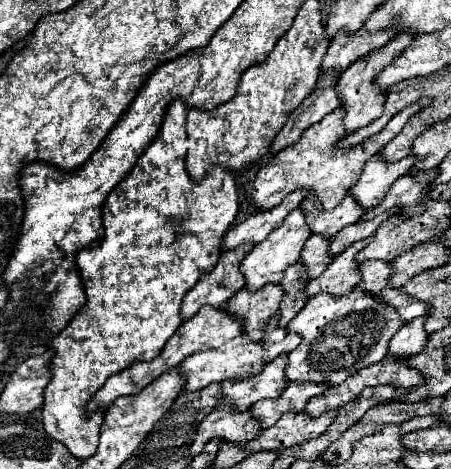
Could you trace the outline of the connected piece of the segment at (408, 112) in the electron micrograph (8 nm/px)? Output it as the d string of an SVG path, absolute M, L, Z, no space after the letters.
M423 99L423 101L417 101L413 105L409 105L407 109L403 109L403 113L397 113L389 123L387 127L369 137L367 141L355 145L355 147L349 147L349 149L339 149L337 143L347 137L345 133L345 125L343 125L343 113L345 109L337 107L335 111L331 111L329 115L325 115L319 123L311 125L309 129L303 131L301 139L297 143L293 143L291 147L285 147L283 151L275 153L271 157L271 161L267 165L263 165L253 181L253 201L259 209L273 209L275 205L281 203L281 199L297 189L303 189L307 187L311 193L319 195L321 201L323 201L323 209L333 209L337 207L345 195L349 193L349 189L359 181L361 177L361 171L363 171L363 165L375 155L379 153L395 135L401 133L403 125L409 121L409 117L413 117L415 113L419 113L419 109L423 109L425 105L431 105L429 99Z

